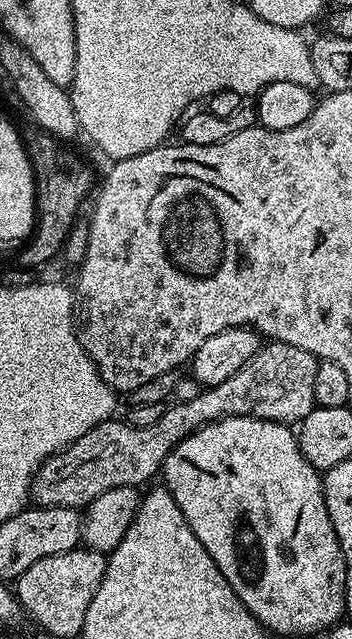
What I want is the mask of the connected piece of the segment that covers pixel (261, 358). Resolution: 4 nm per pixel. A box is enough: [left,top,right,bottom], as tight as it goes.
[30,342,319,509]

